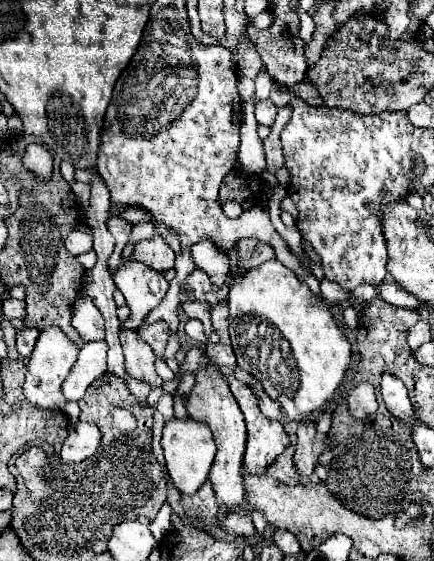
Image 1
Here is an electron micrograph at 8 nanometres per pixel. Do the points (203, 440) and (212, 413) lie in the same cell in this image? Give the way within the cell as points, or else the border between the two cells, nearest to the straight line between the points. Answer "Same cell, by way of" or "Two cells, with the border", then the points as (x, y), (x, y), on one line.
Two cells, with the border (189, 418), (205, 423), (211, 430), (216, 443), (217, 454), (208, 480)

